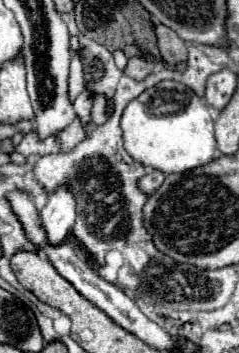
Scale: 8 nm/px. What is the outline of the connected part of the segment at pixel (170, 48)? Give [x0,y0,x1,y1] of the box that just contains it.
[155,24,187,64]

